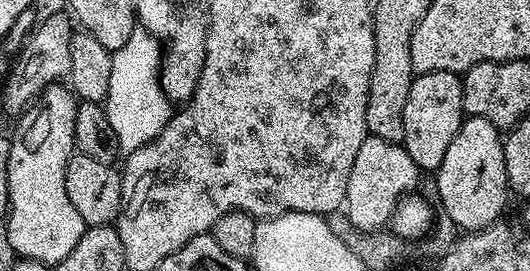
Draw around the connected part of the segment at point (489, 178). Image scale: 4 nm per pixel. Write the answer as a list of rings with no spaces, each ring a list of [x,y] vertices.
[[[467,116],[463,125],[459,128],[458,134],[453,138],[453,142],[449,142],[449,150],[445,150],[445,158],[441,158],[441,166],[437,169],[437,177],[439,176],[439,200],[443,203],[441,208],[442,215],[448,216],[453,220],[456,227],[464,233],[481,231],[483,228],[489,227],[500,219],[499,216],[503,212],[503,207],[507,204],[507,196],[509,197],[509,189],[507,186],[507,175],[505,174],[505,154],[503,153],[504,137],[501,135],[500,129],[493,126],[493,122],[485,122],[485,118],[477,118],[476,116]]]

